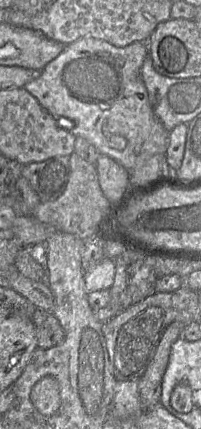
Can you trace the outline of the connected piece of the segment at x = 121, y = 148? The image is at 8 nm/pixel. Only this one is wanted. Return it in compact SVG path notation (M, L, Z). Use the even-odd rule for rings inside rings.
M84 37L65 46L65 49L49 62L24 88L43 108L55 117L68 120L69 131L75 137L83 137L97 152L106 155L127 171L157 154L166 154L170 132L155 115L141 77L141 68L148 55L148 41L134 42L126 47L116 47L107 41Z

